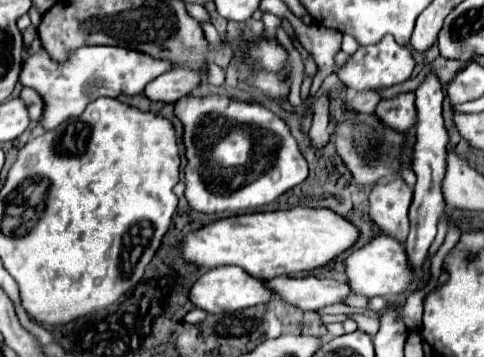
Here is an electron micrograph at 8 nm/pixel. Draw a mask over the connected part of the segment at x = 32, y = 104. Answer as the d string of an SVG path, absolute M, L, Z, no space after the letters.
M22 89L20 99L26 101L30 119L32 119L32 121L40 121L40 119L42 119L42 109L44 109L44 101L42 101L42 97L40 97L34 89Z

